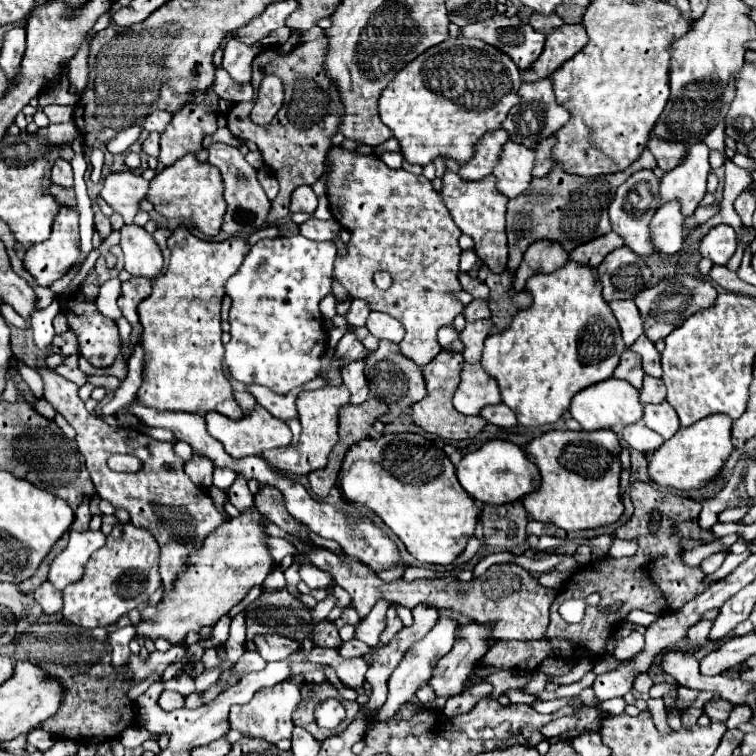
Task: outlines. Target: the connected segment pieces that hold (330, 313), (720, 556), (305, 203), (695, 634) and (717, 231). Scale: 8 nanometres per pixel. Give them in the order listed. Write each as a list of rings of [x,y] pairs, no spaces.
[[[327,295],[321,301],[321,313],[325,315],[325,319],[333,319],[337,315],[337,299],[333,295]]]
[[[719,552],[707,557],[701,563],[702,571],[704,571],[706,575],[714,573],[721,567],[725,558],[726,554],[723,552]]]
[[[307,185],[297,187],[291,195],[291,213],[297,213],[297,211],[313,213],[315,209],[317,209],[317,195],[313,193],[313,189]]]
[[[701,619],[697,624],[693,625],[693,629],[689,629],[689,639],[693,641],[693,647],[701,647],[709,635],[709,629],[713,625],[711,619]]]
[[[717,225],[713,227],[701,241],[699,253],[701,257],[711,259],[715,265],[725,265],[731,255],[735,253],[735,231],[729,225]]]

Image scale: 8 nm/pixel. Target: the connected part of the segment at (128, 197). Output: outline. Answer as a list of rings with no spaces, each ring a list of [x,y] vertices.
[[[121,171],[105,177],[101,199],[123,215],[125,224],[131,224],[133,217],[139,211],[139,203],[145,199],[147,191],[149,191],[149,181],[131,171]]]

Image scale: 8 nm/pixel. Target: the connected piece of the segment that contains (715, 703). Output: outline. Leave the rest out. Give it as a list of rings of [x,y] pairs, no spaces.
[[[713,699],[707,701],[703,707],[703,713],[713,721],[713,723],[725,723],[729,719],[729,713],[733,711],[735,703],[725,701],[725,699]]]

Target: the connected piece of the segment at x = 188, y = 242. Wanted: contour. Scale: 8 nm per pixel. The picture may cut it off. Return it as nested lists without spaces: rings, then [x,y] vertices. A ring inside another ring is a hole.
[[[179,225],[169,241],[171,259],[167,273],[153,279],[153,293],[137,307],[143,325],[143,383],[137,393],[141,403],[167,411],[189,411],[205,415],[219,411],[241,419],[243,411],[233,397],[233,387],[223,373],[221,343],[221,301],[227,279],[241,267],[249,253],[243,237],[225,241],[205,241],[195,237],[185,225]]]

